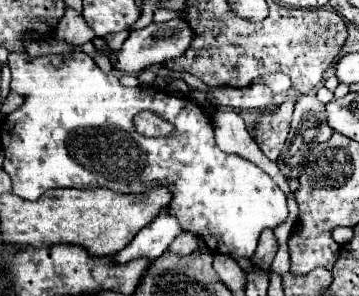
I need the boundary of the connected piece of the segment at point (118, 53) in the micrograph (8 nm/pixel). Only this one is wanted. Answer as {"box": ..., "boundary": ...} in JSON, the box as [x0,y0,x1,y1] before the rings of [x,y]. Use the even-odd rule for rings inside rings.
{"box":[96,18,192,74],"boundary":[[[176,18],[176,20],[162,22],[162,24],[152,22],[150,26],[146,26],[142,30],[130,32],[130,36],[124,40],[120,50],[112,50],[110,46],[106,46],[106,48],[96,48],[96,52],[104,54],[104,56],[112,54],[116,58],[116,62],[112,62],[112,66],[116,70],[126,72],[126,74],[138,74],[138,72],[146,70],[152,64],[162,64],[162,62],[174,60],[180,54],[184,54],[184,48],[188,48],[188,40],[192,40],[192,30],[186,26],[184,20]]]}

